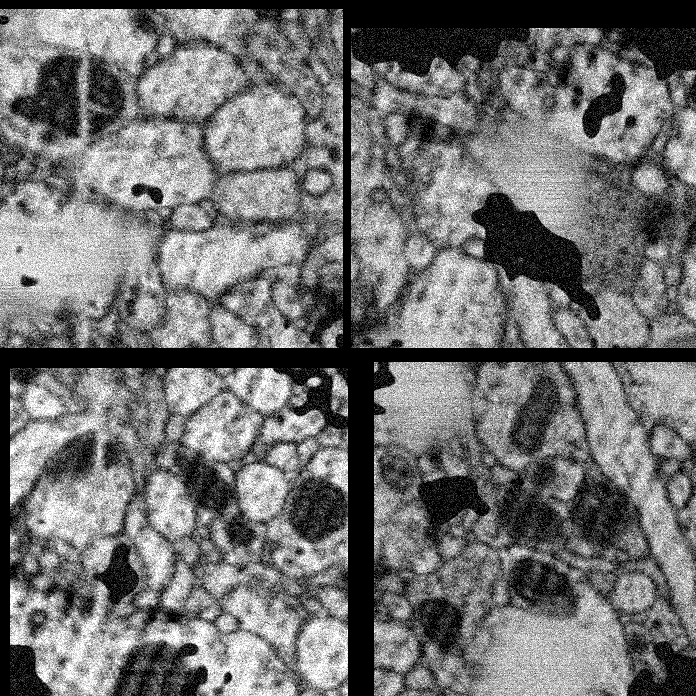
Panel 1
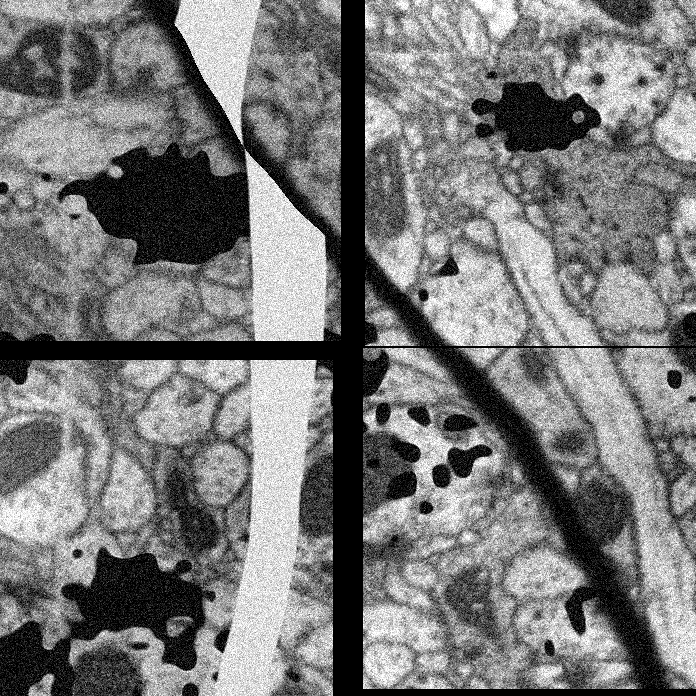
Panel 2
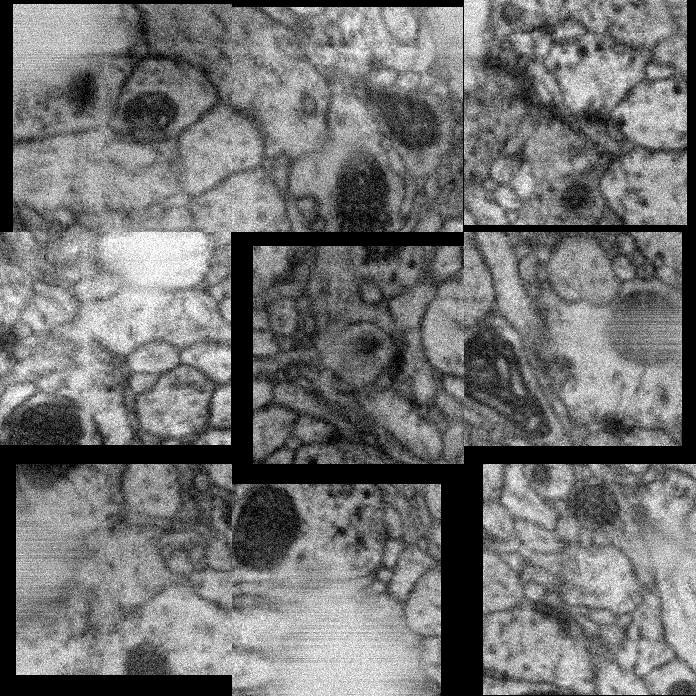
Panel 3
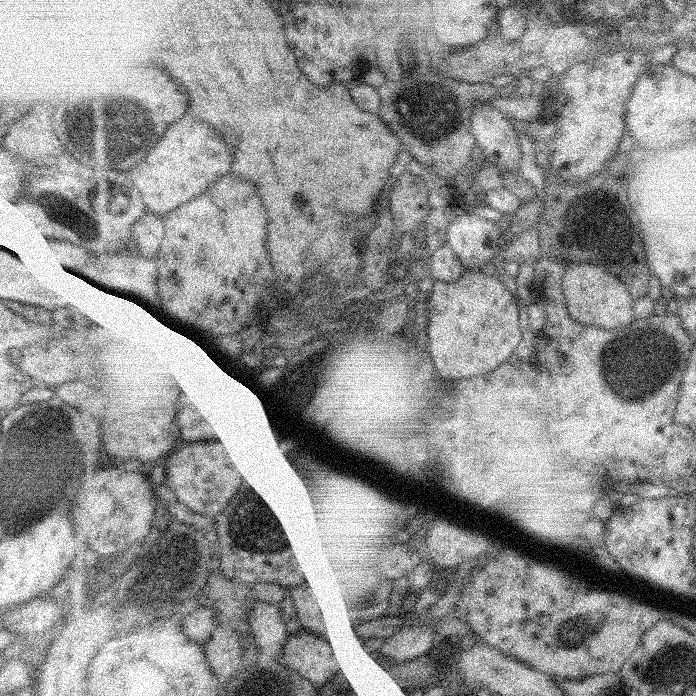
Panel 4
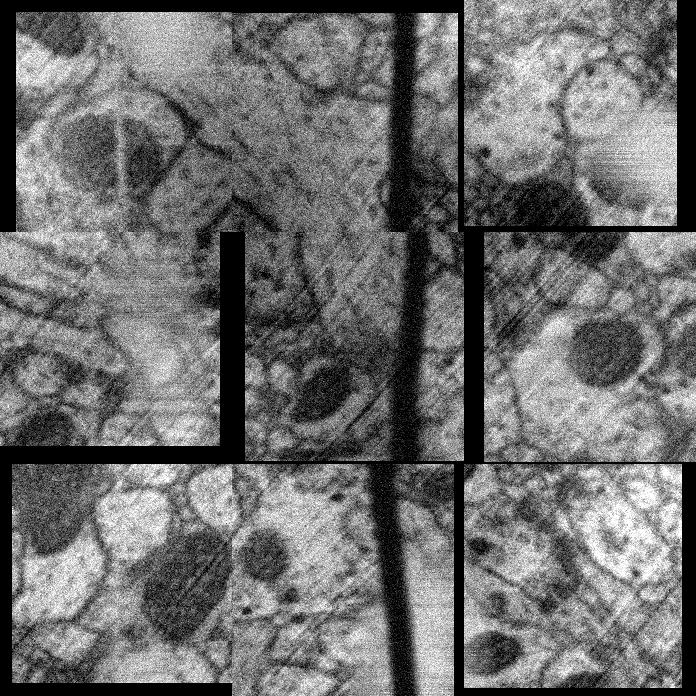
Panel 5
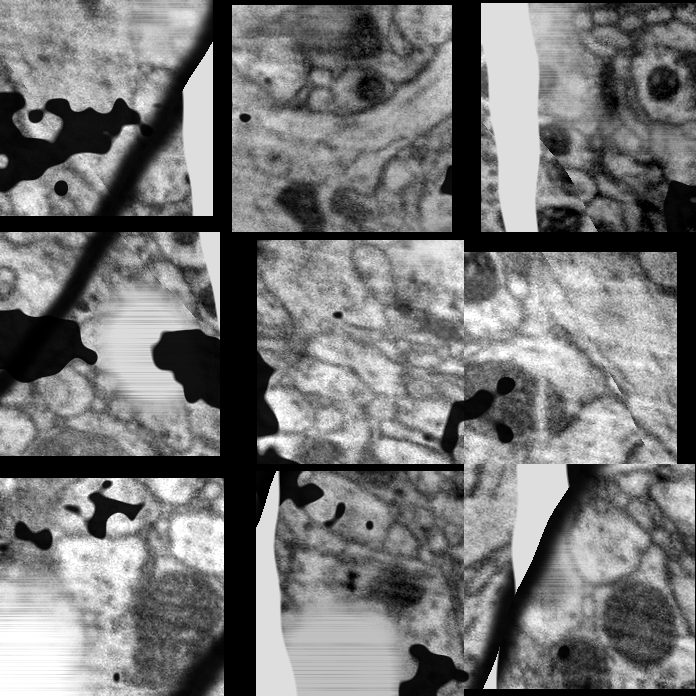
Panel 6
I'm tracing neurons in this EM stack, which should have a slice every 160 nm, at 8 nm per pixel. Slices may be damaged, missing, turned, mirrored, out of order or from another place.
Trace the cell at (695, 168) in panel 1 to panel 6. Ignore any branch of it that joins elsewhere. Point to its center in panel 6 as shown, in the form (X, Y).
(610, 539)

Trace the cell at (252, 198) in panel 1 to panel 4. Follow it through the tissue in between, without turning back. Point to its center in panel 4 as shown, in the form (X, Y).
(212, 267)

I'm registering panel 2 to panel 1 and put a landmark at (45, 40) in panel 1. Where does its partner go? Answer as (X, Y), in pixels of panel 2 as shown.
(26, 8)

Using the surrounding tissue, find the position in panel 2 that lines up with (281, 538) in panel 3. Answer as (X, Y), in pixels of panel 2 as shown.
(371, 497)

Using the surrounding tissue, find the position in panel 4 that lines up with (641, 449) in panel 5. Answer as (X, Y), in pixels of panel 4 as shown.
(657, 474)

